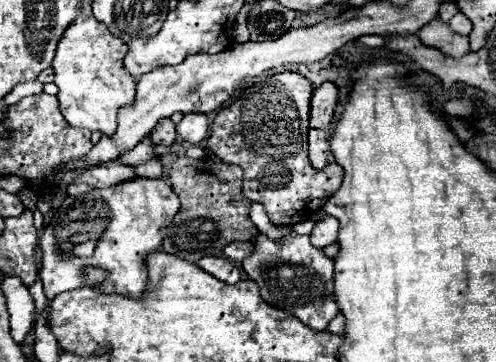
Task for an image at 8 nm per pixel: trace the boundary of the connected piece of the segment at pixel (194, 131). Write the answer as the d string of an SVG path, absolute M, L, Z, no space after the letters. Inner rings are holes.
M185 114L183 120L177 124L177 132L189 144L199 144L207 138L209 120L205 114Z

